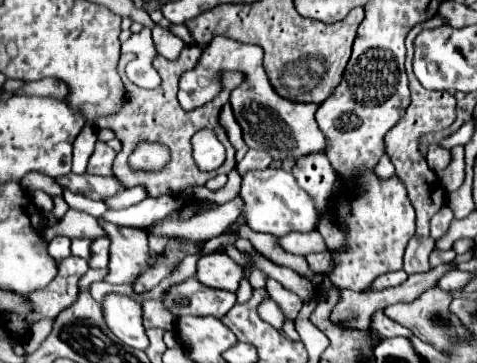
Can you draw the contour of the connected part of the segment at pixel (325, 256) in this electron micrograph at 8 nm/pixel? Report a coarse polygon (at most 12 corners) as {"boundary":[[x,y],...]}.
{"boundary":[[329,251],[311,253],[305,257],[309,267],[317,273],[331,271]]}

